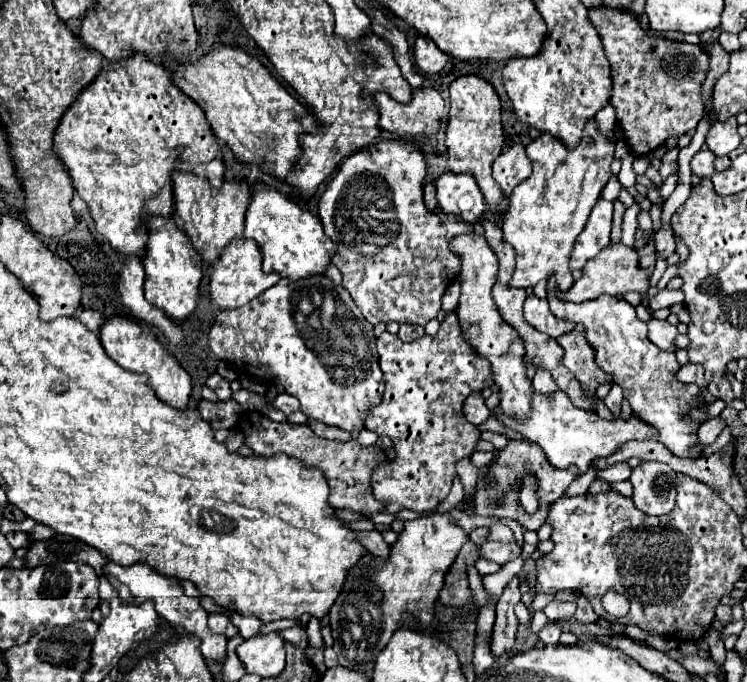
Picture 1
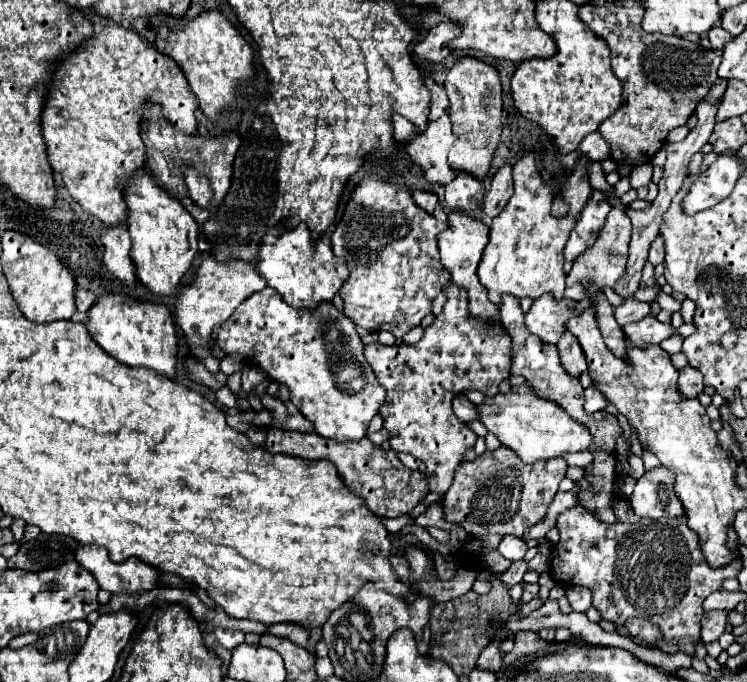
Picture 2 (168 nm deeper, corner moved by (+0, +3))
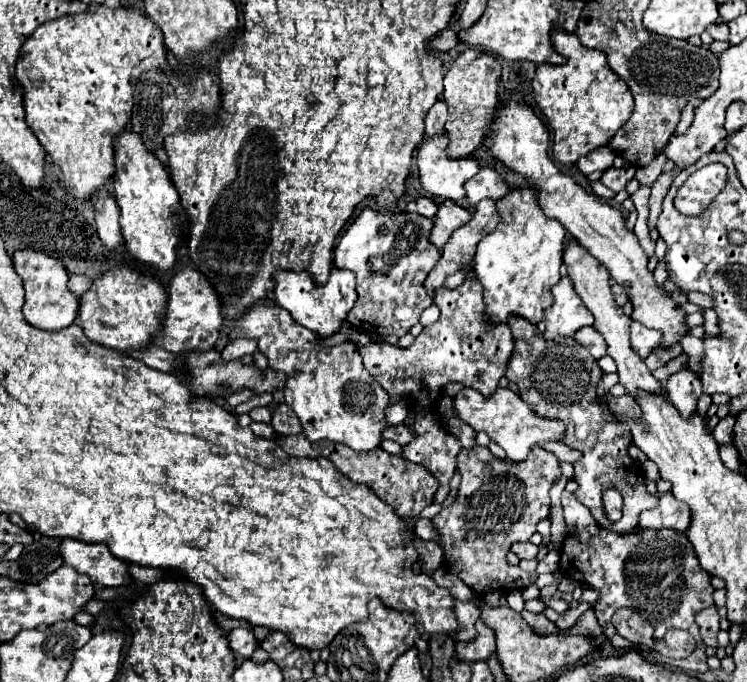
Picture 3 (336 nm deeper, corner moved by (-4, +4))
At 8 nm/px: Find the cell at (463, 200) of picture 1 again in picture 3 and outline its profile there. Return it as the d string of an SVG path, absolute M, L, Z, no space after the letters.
M480 168L480 172L464 184L464 190L466 190L468 204L476 206L484 198L494 198L494 200L502 198L510 188L504 182L504 178L498 176L496 170Z

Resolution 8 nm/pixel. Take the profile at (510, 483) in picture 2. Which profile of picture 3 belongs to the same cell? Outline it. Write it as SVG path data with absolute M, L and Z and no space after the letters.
M474 446L472 450L462 450L458 454L458 472L462 476L456 502L450 508L442 508L438 516L432 518L434 528L440 532L438 544L444 548L444 568L458 576L464 584L468 584L474 592L484 594L488 590L522 590L534 584L536 574L522 574L518 566L510 566L506 562L506 552L510 552L510 544L516 540L530 540L536 532L540 520L550 514L550 488L562 476L558 458L542 448L532 448L532 454L524 462L498 460L492 456L488 448Z

